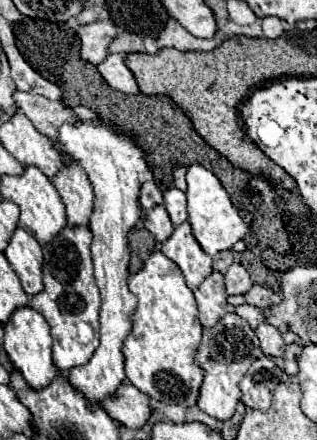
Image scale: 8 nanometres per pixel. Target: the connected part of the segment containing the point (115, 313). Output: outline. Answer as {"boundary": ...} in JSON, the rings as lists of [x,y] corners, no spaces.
{"boundary":[[[101,119],[63,123],[59,127],[57,141],[61,151],[69,155],[71,159],[75,159],[85,169],[95,191],[95,209],[93,209],[89,227],[93,233],[91,253],[93,253],[93,265],[95,265],[95,279],[103,299],[103,305],[99,311],[101,345],[95,349],[93,357],[85,365],[73,367],[67,379],[73,385],[73,389],[77,389],[89,403],[101,405],[107,397],[115,395],[117,387],[127,379],[123,371],[125,367],[123,343],[133,331],[131,315],[137,309],[137,297],[127,287],[129,259],[131,259],[127,237],[129,237],[129,231],[141,219],[139,175],[149,171],[147,151],[141,149],[135,139],[115,131],[113,127],[105,125]]]}

